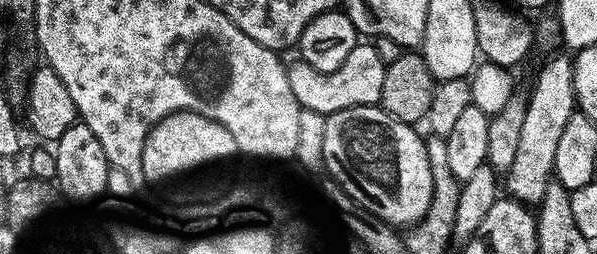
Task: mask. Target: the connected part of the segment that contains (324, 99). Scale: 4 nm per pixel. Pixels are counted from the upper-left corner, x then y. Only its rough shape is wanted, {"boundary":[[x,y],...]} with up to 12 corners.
{"boundary":[[359,42],[321,72],[291,63],[299,109],[327,117],[381,101],[387,65]]}

